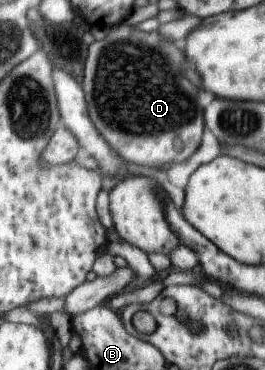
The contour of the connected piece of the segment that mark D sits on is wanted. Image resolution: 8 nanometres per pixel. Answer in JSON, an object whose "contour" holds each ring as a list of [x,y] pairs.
{"contour":[[[121,23],[113,27],[102,40],[95,40],[90,45],[86,63],[82,86],[93,123],[126,162],[167,170],[174,163],[193,157],[205,144],[205,109],[199,105],[199,89],[183,73],[187,57],[173,40],[166,39],[158,30],[143,32],[135,26]]]}

